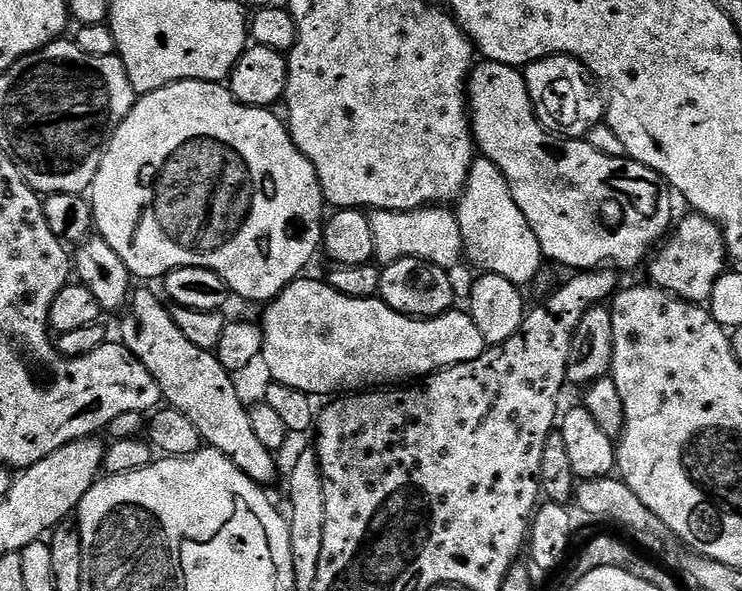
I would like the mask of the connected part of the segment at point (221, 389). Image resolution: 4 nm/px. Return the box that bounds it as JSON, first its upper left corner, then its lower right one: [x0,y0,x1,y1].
[119,286,277,486]

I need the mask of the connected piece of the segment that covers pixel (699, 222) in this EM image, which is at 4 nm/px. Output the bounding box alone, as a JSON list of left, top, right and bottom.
[649,214,726,305]

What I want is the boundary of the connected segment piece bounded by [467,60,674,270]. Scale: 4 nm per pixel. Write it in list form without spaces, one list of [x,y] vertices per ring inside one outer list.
[[[493,60],[477,63],[473,67],[472,73],[468,75],[467,94],[468,110],[472,121],[472,138],[479,155],[485,160],[494,162],[494,166],[498,166],[498,170],[502,170],[502,174],[510,186],[510,194],[514,198],[514,202],[518,202],[518,210],[522,210],[522,214],[526,214],[526,222],[530,222],[530,230],[534,230],[534,238],[538,238],[538,246],[542,250],[545,261],[551,262],[553,260],[554,263],[561,264],[564,268],[572,268],[568,270],[595,270],[601,266],[615,266],[620,270],[636,268],[645,259],[644,264],[653,255],[657,245],[669,235],[674,224],[674,219],[672,220],[672,199],[674,196],[668,185],[664,183],[663,178],[654,170],[642,166],[637,160],[629,160],[625,155],[610,158],[606,154],[594,150],[594,146],[590,146],[587,139],[565,140],[546,132],[540,124],[540,119],[536,117],[536,111],[532,105],[532,99],[521,69],[512,68],[509,64]]]

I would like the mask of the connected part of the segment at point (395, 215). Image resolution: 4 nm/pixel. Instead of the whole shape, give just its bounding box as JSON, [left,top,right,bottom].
[368,206,465,270]

